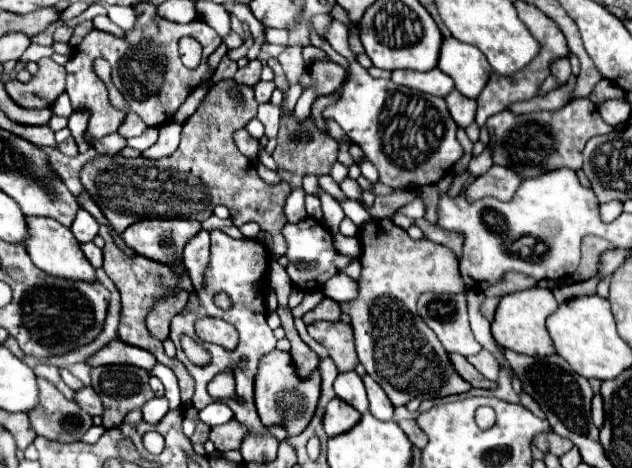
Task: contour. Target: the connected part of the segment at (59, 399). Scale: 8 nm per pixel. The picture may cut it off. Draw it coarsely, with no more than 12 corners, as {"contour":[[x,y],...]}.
{"contour":[[38,378],[40,406],[30,410],[36,434],[76,442],[92,426],[76,402]]}

